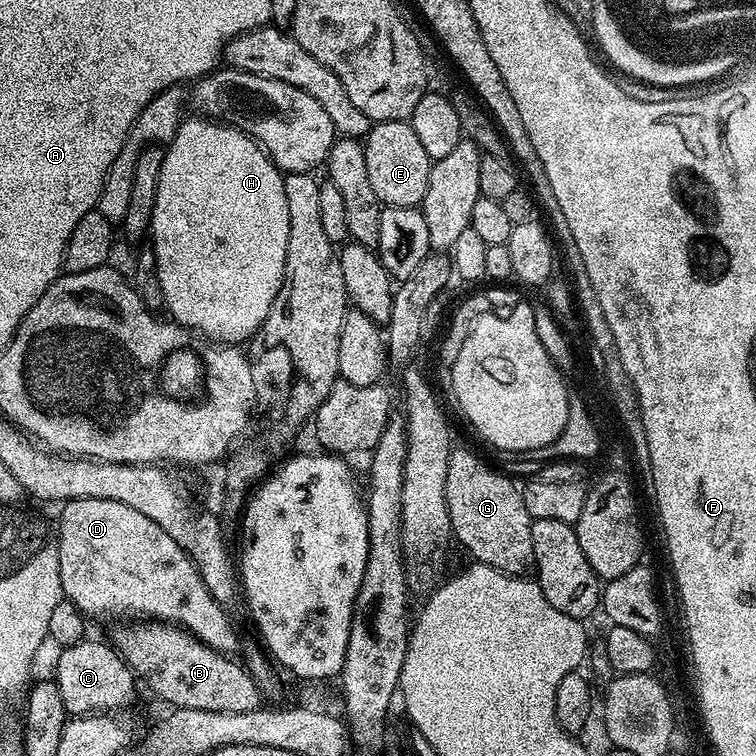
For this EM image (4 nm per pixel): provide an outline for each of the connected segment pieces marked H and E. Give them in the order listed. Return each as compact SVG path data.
M211 118L195 119L185 119L174 139L164 148L162 174L158 174L158 194L154 198L150 247L157 260L158 283L167 315L182 327L209 340L214 340L218 344L240 346L243 345L243 340L244 343L251 341L256 331L262 326L262 322L266 322L266 314L270 314L270 306L274 306L274 298L278 298L284 281L286 238L290 234L290 214L286 210L284 176L265 154L263 147L255 140L251 140L246 133L233 128L231 123L217 122Z
M381 120L373 123L363 141L366 154L366 174L370 174L370 186L378 194L381 205L389 208L423 205L426 186L430 182L433 161L426 154L418 134L414 134L408 120Z

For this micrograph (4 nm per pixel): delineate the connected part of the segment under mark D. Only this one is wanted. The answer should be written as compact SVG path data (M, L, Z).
M98 498L70 500L60 512L60 541L55 541L58 550L58 562L62 570L62 590L65 597L78 606L85 618L92 616L96 620L118 618L128 622L163 622L174 624L191 632L194 638L201 640L221 654L232 654L236 648L236 634L228 621L229 613L206 590L206 582L198 574L194 562L158 526L150 522L146 514L138 514L131 506L122 506L122 502L110 502Z

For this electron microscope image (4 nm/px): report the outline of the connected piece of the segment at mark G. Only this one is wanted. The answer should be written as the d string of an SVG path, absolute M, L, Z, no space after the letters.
M457 447L450 458L450 466L446 466L446 506L450 510L450 522L452 523L452 534L455 543L460 543L466 551L472 555L471 559L477 564L485 564L499 572L505 572L508 576L527 577L529 573L535 569L536 559L534 558L534 538L532 537L532 516L526 510L526 502L524 501L523 491L511 480L508 476L503 476L500 472L495 472L490 465L484 460L479 460L472 452L467 452L466 449Z

